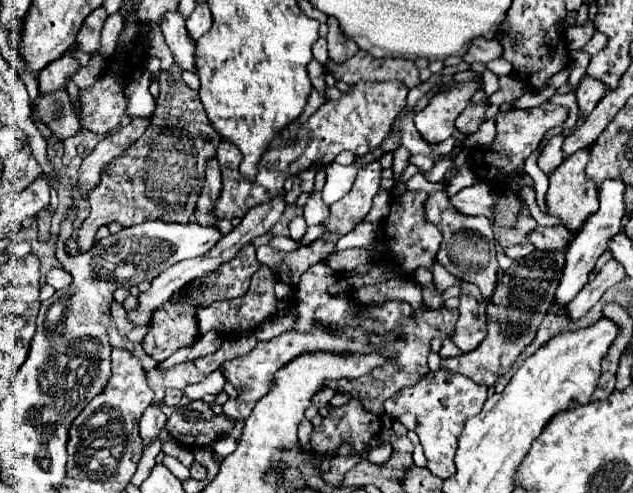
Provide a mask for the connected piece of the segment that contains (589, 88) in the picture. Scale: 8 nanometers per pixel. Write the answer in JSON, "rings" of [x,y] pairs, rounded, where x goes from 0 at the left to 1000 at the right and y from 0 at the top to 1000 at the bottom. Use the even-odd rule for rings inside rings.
{"rings":[[[924,148],[924,152],[918,156],[918,164],[915,164],[915,172],[912,172],[912,185],[908,185],[915,221],[918,221],[924,233],[930,233],[930,229],[940,221],[943,205],[956,193],[956,185],[959,185],[956,168],[949,168],[946,160],[937,160],[937,156],[930,156],[930,152]]]}

